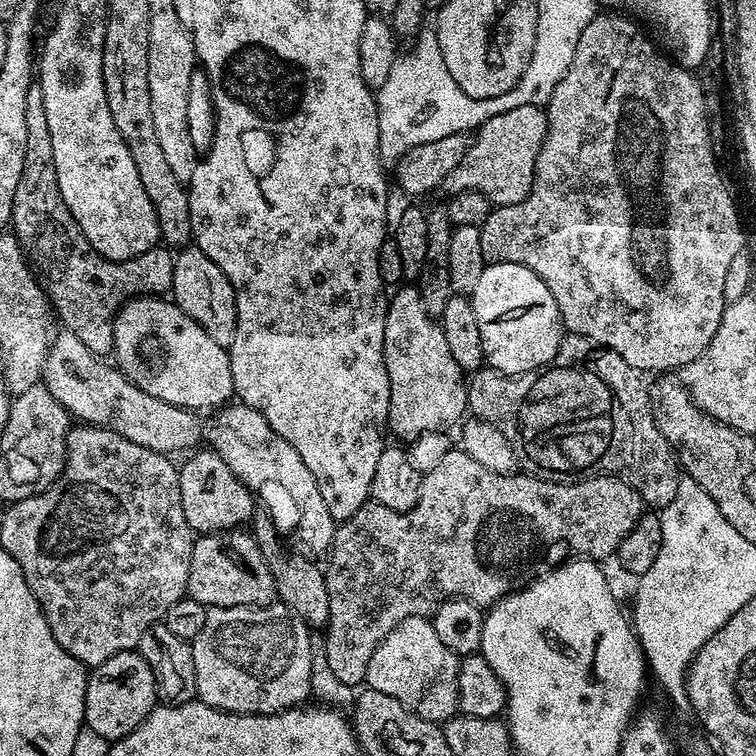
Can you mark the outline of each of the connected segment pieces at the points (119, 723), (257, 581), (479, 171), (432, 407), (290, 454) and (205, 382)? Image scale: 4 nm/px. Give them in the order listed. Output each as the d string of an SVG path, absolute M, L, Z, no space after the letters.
M129 650L114 654L106 658L106 662L95 665L88 678L84 691L84 724L109 742L115 742L133 732L158 704L158 676L152 673L151 666L138 653L139 651Z
M244 530L197 535L193 539L187 595L208 608L262 608L277 599L263 547Z
M515 107L481 124L469 143L466 154L448 175L446 188L455 194L464 191L482 193L493 205L517 204L532 193L538 154L548 133L548 113L543 107Z
M400 286L393 292L384 323L384 365L390 378L388 428L391 435L393 432L398 439L411 442L427 432L451 429L451 424L459 425L465 419L468 384L451 357L441 325L429 316L419 287Z
M232 402L221 407L213 416L216 417L208 428L207 442L211 450L221 456L248 491L259 499L261 496L268 503L270 511L300 512L301 542L312 552L327 553L338 524L332 519L330 510L326 510L318 482L314 482L314 474L306 470L306 462L302 462L298 450L294 450L286 438L273 430L257 408L247 408L244 404Z
M132 298L116 313L112 334L119 371L146 394L181 410L216 410L227 405L234 396L229 349L218 346L174 302L160 300L163 299Z

